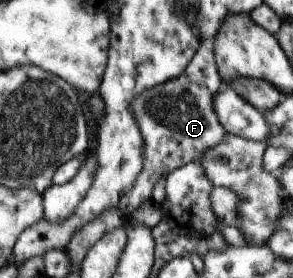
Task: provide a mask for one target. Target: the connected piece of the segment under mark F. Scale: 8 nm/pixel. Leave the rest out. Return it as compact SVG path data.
M203 39L198 42L197 51L179 77L133 97L129 109L143 139L143 167L133 187L119 197L117 208L122 216L128 215L139 206L145 206L150 200L151 189L165 173L171 173L187 162L198 161L207 149L215 147L223 139L226 131L217 123L211 105L215 89L221 82L213 57L213 40Z

